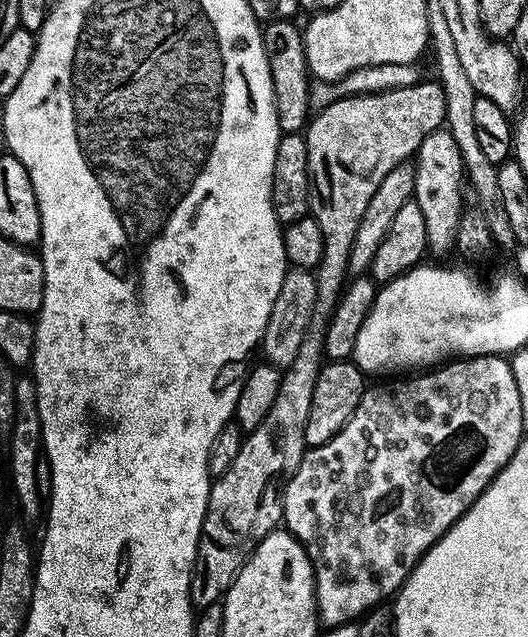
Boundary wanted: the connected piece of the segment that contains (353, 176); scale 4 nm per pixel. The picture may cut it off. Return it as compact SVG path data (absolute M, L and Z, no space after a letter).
M421 79L416 85L398 86L396 89L382 90L380 93L337 96L334 101L323 106L318 112L320 114L317 117L315 114L306 126L310 216L318 223L324 244L322 257L314 270L316 302L312 312L312 324L304 333L302 347L298 347L298 357L280 374L280 386L278 396L274 398L274 407L270 407L266 419L262 419L262 423L258 423L258 427L243 438L241 449L230 463L229 469L212 482L204 516L204 532L200 535L200 550L196 552L196 568L190 583L192 604L197 610L201 611L223 598L232 586L232 581L239 575L240 569L255 551L256 545L281 524L284 516L284 492L288 480L298 471L298 463L302 463L306 452L304 436L306 419L310 415L310 399L314 399L314 383L318 383L320 366L326 357L324 324L331 318L338 294L343 290L349 276L348 260L350 247L354 247L354 231L358 231L358 223L362 223L366 203L370 203L374 191L378 191L378 183L382 183L382 179L386 179L386 175L390 175L394 167L405 164L415 154L416 148L426 135L430 135L445 124L444 88L441 87L439 80L431 80Z

